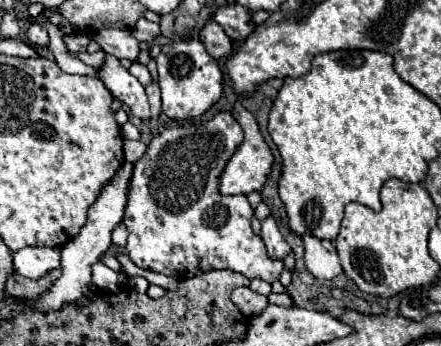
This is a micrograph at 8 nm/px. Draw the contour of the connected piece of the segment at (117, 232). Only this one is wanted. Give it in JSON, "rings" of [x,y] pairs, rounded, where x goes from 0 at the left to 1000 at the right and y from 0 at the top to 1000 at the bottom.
{"rings":[[[272,642],[272,647],[259,659],[259,671],[254,671],[254,705],[268,711],[268,717],[281,717],[281,711],[286,711],[286,688],[290,688],[290,665],[286,665],[286,653]]]}

